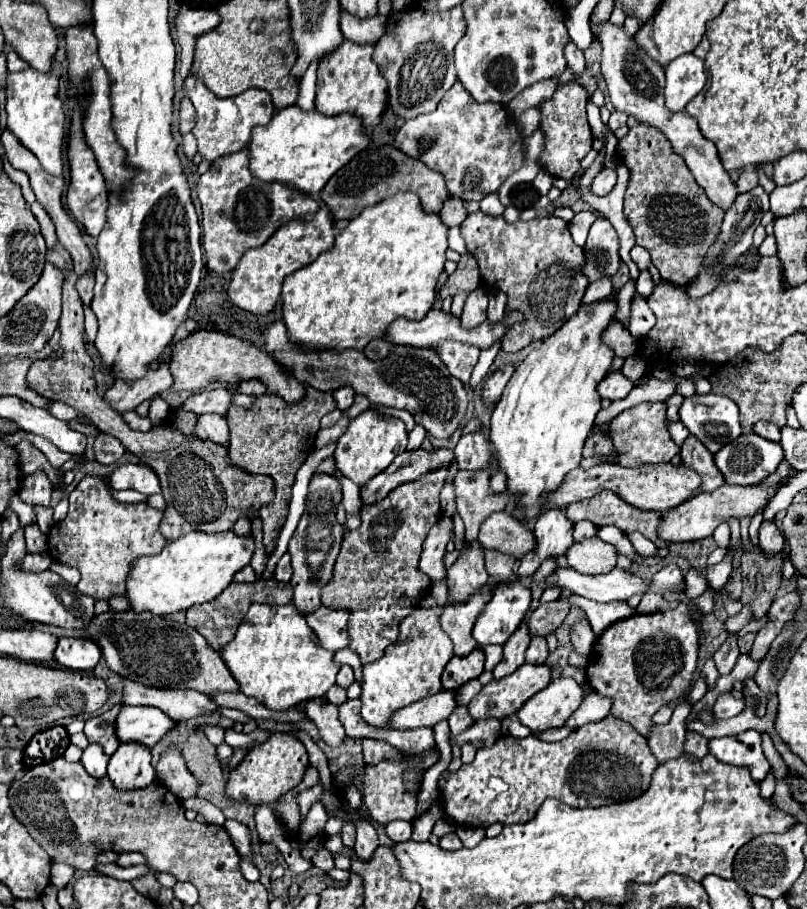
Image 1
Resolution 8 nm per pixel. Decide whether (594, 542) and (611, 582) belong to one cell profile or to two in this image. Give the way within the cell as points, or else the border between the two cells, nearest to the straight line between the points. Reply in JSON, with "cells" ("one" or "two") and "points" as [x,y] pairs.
{"cells":"two","points":[[559,566],[574,569],[579,573],[585,574],[586,576],[610,573],[616,567]]}

